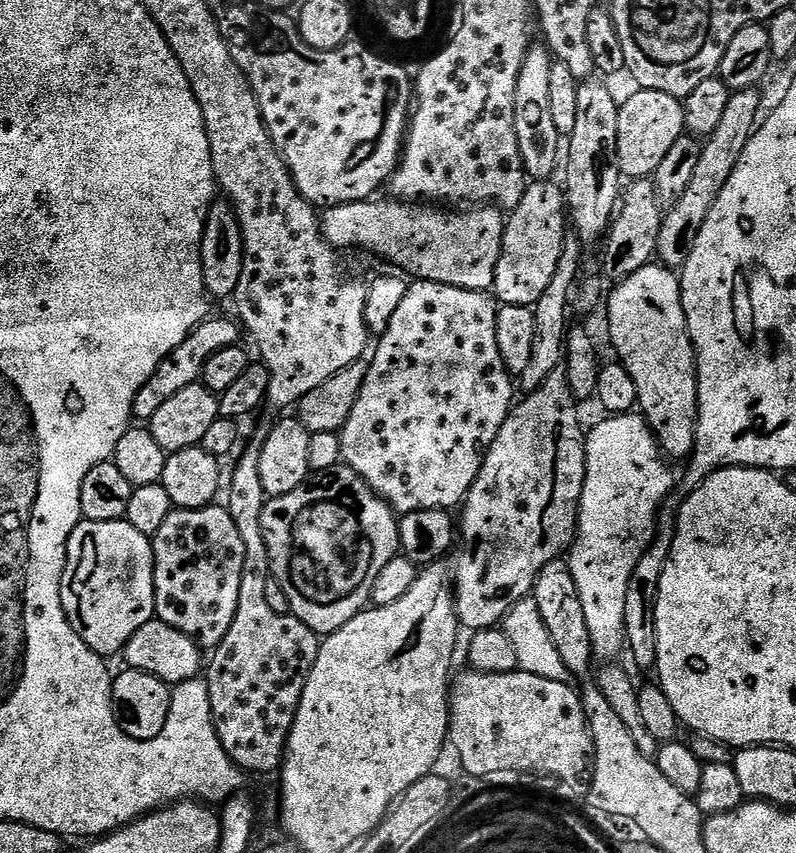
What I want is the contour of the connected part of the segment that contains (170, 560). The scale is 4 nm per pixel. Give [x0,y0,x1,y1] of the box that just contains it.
[151,506,246,649]

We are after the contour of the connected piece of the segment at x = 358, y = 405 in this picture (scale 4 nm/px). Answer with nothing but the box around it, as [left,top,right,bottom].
[340,280,514,514]

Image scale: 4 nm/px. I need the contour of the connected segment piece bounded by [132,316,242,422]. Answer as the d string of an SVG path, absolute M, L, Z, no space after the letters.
M220 316L209 318L202 321L194 331L186 338L186 342L182 342L182 346L178 346L168 355L165 360L158 366L158 370L154 370L150 374L150 378L146 382L146 386L142 386L142 390L138 390L138 394L134 398L133 417L140 422L150 422L154 418L154 414L158 414L158 410L170 398L174 398L174 394L178 394L178 390L186 390L186 386L197 383L200 380L202 370L206 366L206 362L210 358L210 354L218 354L218 350L223 348L234 348L241 343L242 328L235 319L227 320L226 317Z

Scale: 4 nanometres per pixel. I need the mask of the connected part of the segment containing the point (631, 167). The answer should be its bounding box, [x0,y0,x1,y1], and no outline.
[616,88,685,181]

